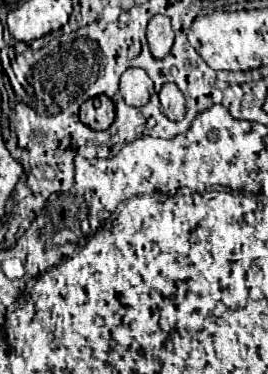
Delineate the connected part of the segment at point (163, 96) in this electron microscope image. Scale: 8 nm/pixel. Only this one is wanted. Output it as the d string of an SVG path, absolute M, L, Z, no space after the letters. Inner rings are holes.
M165 83L163 89L159 91L159 99L161 99L161 111L165 113L167 119L183 121L183 117L185 117L185 97L175 83Z

